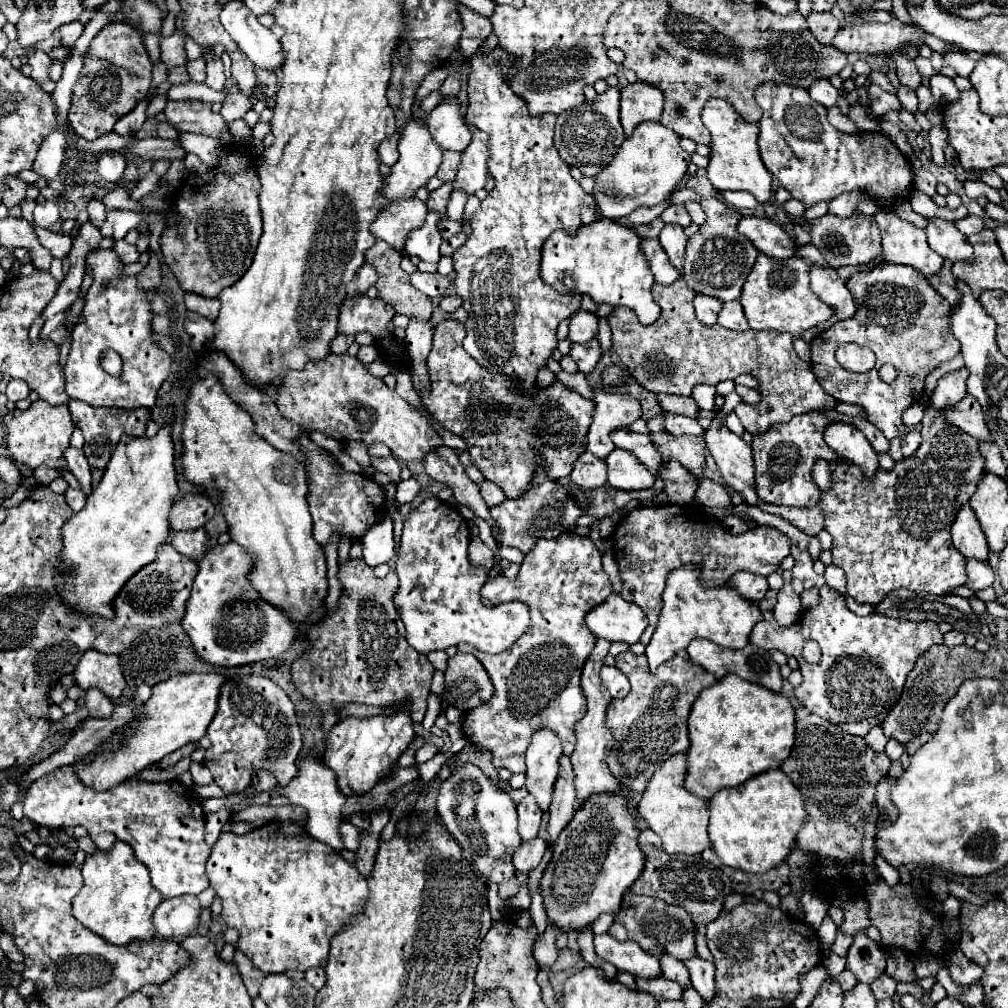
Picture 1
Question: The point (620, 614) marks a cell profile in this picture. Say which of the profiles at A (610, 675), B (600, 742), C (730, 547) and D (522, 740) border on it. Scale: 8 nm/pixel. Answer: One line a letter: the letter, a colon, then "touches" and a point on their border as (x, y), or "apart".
A: apart
B: touches (605, 639)
C: touches (642, 610)
D: touches (589, 612)

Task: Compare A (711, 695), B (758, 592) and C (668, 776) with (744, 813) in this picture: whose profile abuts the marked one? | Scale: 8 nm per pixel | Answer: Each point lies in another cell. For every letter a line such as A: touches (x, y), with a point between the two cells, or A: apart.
A: touches (743, 782)
B: apart
C: touches (708, 823)

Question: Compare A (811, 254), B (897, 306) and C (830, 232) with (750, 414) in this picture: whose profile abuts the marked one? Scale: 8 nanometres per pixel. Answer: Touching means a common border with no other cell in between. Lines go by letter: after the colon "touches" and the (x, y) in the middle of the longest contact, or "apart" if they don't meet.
A: apart
B: touches (820, 383)
C: apart

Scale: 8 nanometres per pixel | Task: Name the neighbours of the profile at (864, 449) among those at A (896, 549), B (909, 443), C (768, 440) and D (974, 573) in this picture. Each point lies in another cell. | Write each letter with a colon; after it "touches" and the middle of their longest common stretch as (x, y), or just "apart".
A: touches (860, 470)
B: apart
C: touches (829, 446)
D: apart

